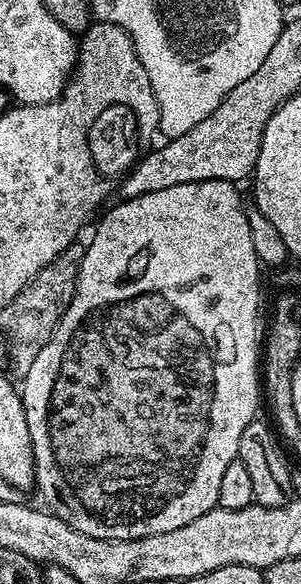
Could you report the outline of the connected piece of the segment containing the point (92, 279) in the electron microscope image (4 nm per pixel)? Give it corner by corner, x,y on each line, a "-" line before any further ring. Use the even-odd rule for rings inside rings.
205,180
200,183
186,183
173,185
173,189
165,189
157,193
145,193
141,197
123,199
104,217
98,220
99,228
91,239
91,244
86,244
83,253
83,264
79,270
79,280
75,286
75,296
71,304
65,309
53,337
49,337
47,344
37,353
37,361
29,365
29,373
22,376
21,394
23,397
23,416
29,425
29,441
31,442
31,462
33,464
33,483
39,486
39,495
44,499
46,510
51,514
61,517
73,529
85,533
89,537
98,539
136,539
137,537
153,537
153,533
169,533
173,529
181,529
181,525
189,525
189,521
197,521
205,513
209,513
218,504
217,493
221,490
221,477
229,461
238,459
241,433
245,433
245,425
249,425
256,418
261,405
261,327
259,331
259,271
261,264
257,253
253,253
253,237
249,234
249,221
247,220
248,208
243,207
243,199
239,196
240,189
234,182
225,180

